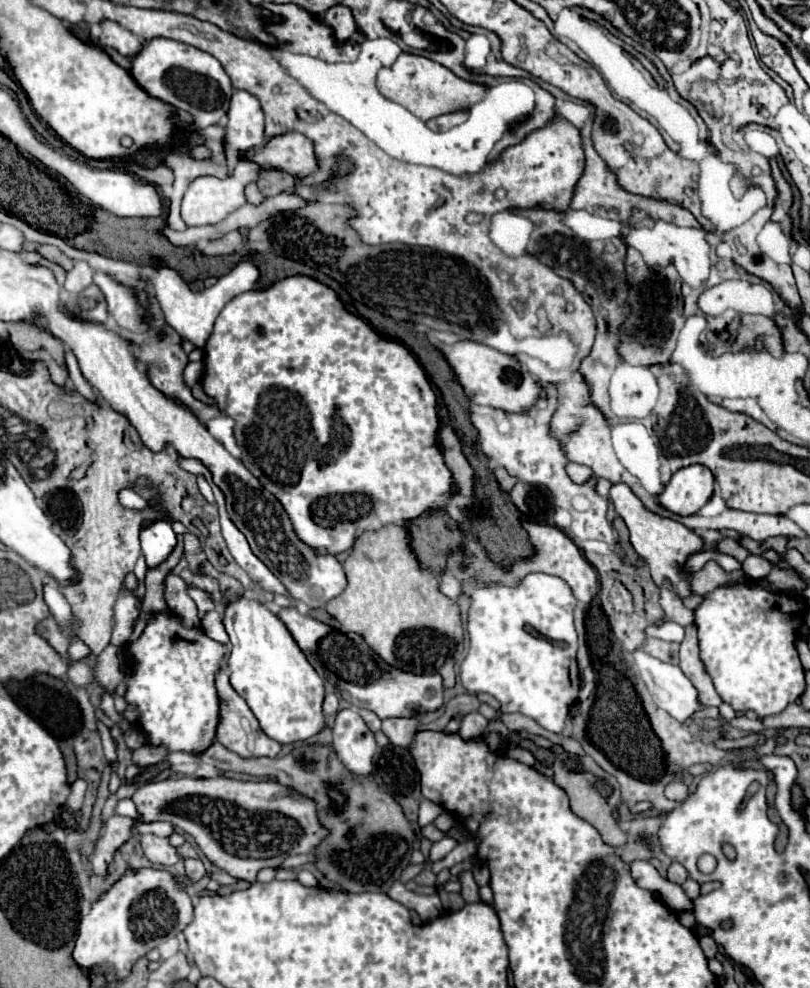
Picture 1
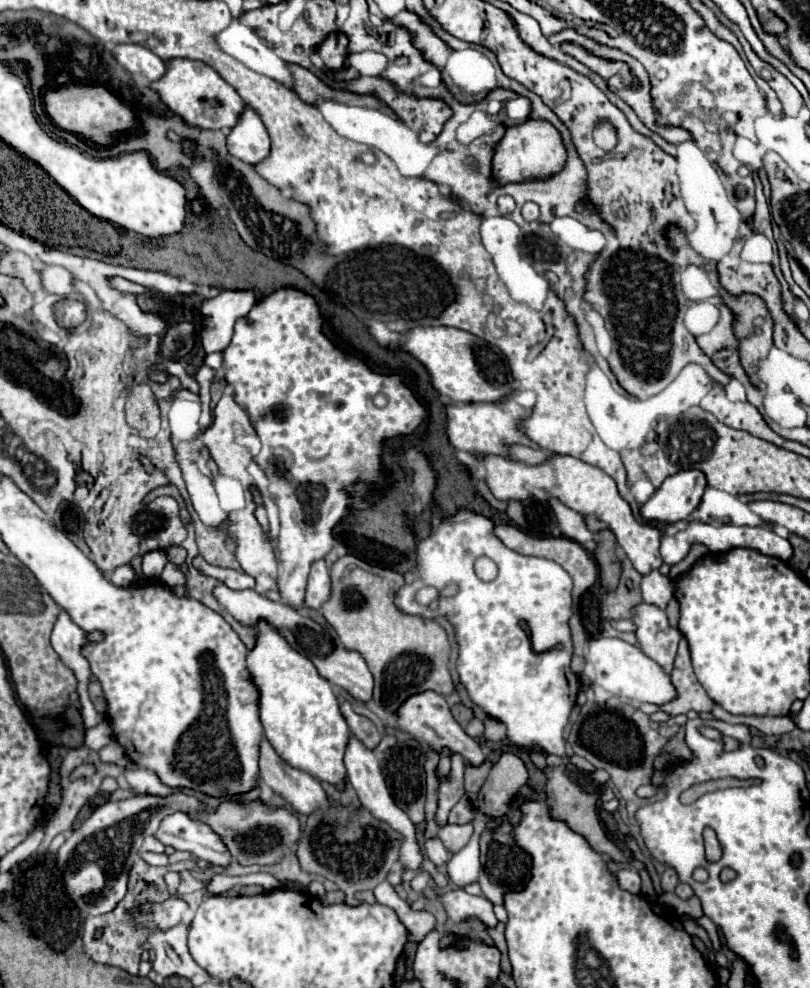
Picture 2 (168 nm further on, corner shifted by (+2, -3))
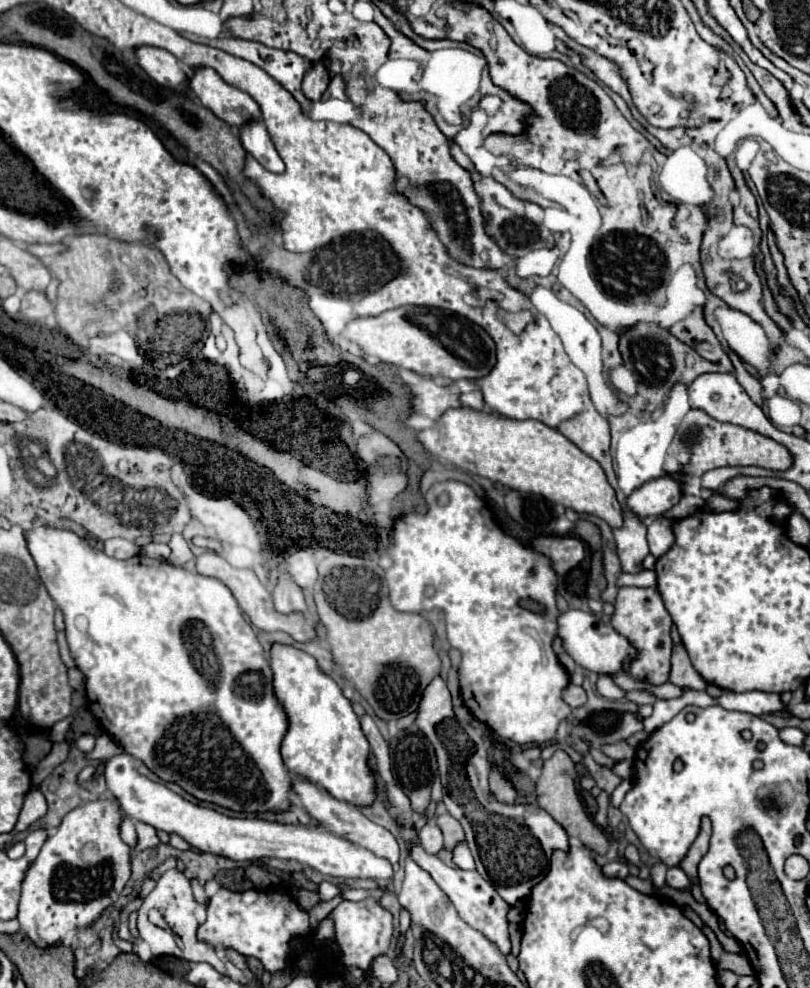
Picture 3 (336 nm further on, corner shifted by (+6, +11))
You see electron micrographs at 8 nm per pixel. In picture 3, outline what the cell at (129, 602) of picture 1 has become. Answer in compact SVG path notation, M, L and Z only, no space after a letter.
M111 538L111 540L105 542L105 554L111 556L111 558L117 558L117 560L133 558L139 552L141 552L141 548L135 542L129 542L129 540L123 540L123 538Z

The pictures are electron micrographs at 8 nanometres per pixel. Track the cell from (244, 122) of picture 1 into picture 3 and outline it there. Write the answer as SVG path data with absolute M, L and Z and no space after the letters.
M247 120L239 126L239 138L241 138L241 146L245 148L245 152L249 152L257 162L261 162L267 170L271 172L283 172L283 160L279 158L269 132L265 130L265 126L259 120Z

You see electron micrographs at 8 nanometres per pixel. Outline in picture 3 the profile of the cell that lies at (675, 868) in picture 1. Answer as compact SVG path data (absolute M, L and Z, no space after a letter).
M657 862L653 868L651 868L651 880L655 886L663 886L665 884L665 872L667 872L667 866L663 862Z

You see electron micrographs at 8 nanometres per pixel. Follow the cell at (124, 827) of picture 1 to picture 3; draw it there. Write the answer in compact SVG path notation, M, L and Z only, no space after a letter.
M101 798L83 804L81 808L71 810L59 830L49 836L49 840L43 844L39 856L35 858L33 866L29 868L23 890L21 890L21 902L19 902L19 914L17 920L21 924L21 930L31 938L33 944L39 948L53 946L61 942L61 938L79 926L89 926L99 918L99 914L117 902L117 898L123 892L123 886L129 880L131 874L131 848L121 840L121 822L125 814L117 802L117 798Z

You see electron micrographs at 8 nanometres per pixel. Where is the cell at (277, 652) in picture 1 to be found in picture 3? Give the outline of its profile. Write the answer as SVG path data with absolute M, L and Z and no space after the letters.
M271 644L269 666L273 670L273 692L287 714L287 734L281 740L281 758L287 770L321 784L331 796L355 806L375 800L375 778L367 766L371 754L359 718L337 682L327 676L315 658L295 646Z

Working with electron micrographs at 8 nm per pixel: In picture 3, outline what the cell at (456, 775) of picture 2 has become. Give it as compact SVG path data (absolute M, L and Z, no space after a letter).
M439 812L419 830L419 840L421 840L423 848L425 848L429 854L435 854L435 852L439 852L439 850L443 848L443 834L441 834L437 822L435 822L437 816L439 816Z

